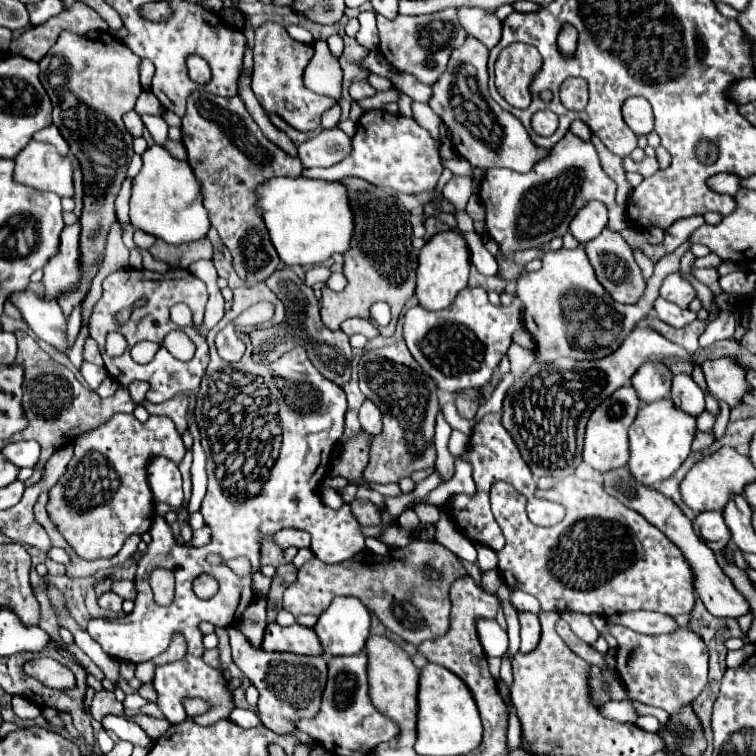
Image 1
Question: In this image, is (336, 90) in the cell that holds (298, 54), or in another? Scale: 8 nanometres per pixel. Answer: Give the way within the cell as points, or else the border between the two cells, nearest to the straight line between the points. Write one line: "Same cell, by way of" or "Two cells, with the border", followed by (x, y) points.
Two cells, with the border (312, 45), (314, 56), (310, 59), (304, 71), (304, 85), (310, 91), (318, 95), (331, 97), (337, 102)

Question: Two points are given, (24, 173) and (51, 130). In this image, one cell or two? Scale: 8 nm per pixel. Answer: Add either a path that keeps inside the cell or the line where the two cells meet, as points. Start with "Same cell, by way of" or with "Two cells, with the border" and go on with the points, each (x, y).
Two cells, with the border (33, 138), (36, 141), (51, 143), (54, 147), (56, 147), (60, 155), (70, 155)

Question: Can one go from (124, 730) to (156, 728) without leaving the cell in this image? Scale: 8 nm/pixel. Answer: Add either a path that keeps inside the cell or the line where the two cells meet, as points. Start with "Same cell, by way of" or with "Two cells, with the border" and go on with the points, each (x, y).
Two cells, with the border (127, 718), (128, 721), (136, 723), (141, 727), (154, 742)

